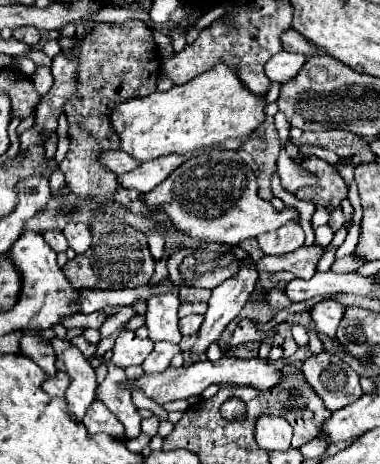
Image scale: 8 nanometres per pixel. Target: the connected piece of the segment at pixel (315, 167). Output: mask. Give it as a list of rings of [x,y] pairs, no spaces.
[[[310,156],[302,162],[302,168],[318,178],[312,186],[302,186],[296,190],[298,200],[308,200],[314,206],[324,206],[330,214],[328,226],[332,232],[338,232],[340,228],[350,228],[352,220],[348,220],[342,212],[342,200],[348,196],[348,184],[338,174],[338,168],[328,164],[326,160],[320,160],[316,156]]]

